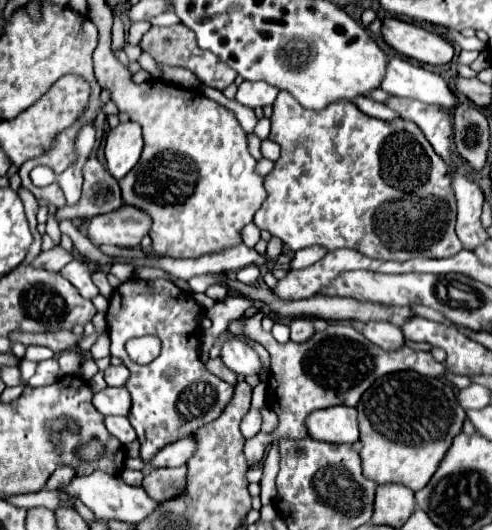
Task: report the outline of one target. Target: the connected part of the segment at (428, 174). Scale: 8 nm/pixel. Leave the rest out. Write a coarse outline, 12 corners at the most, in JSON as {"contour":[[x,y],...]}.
{"contour":[[347,100],[273,104],[259,230],[449,258],[451,172]]}

